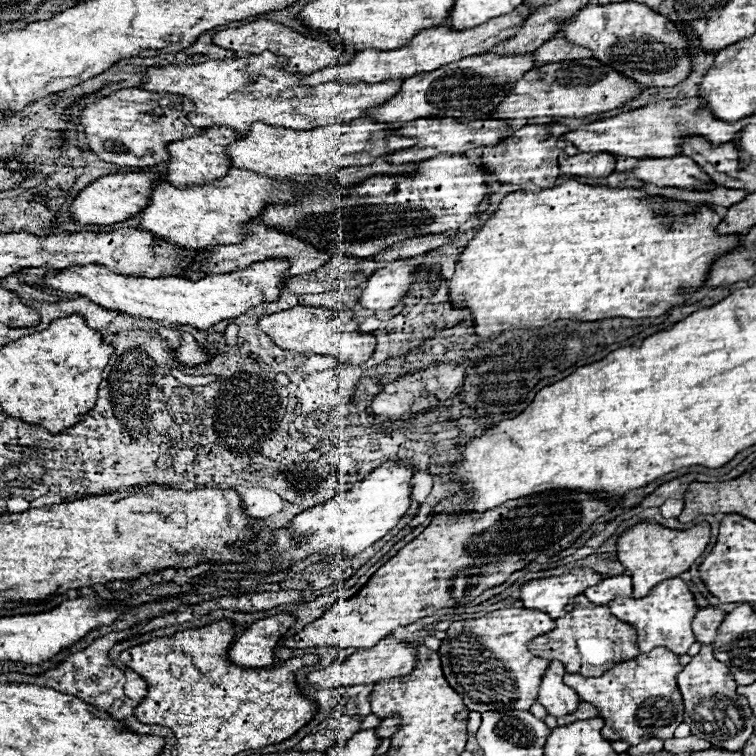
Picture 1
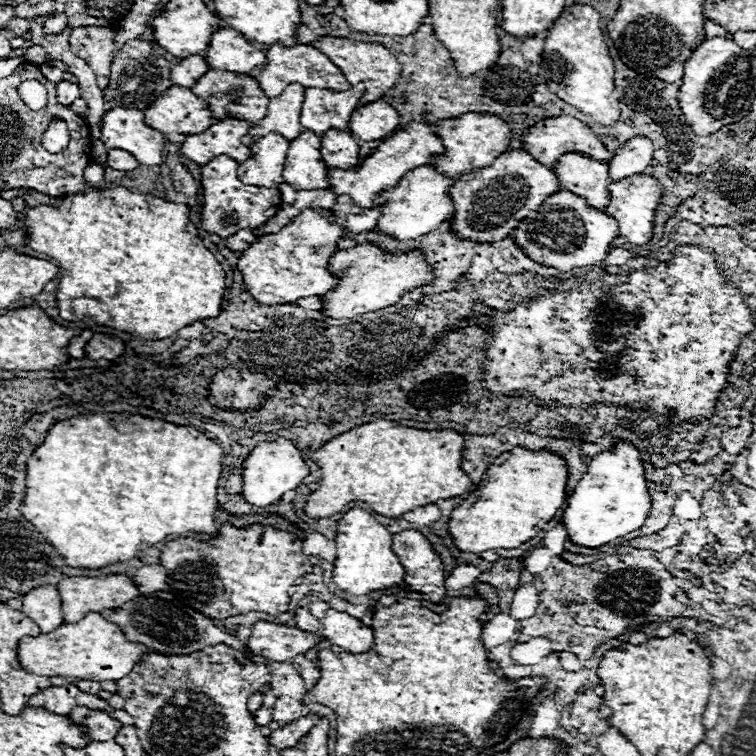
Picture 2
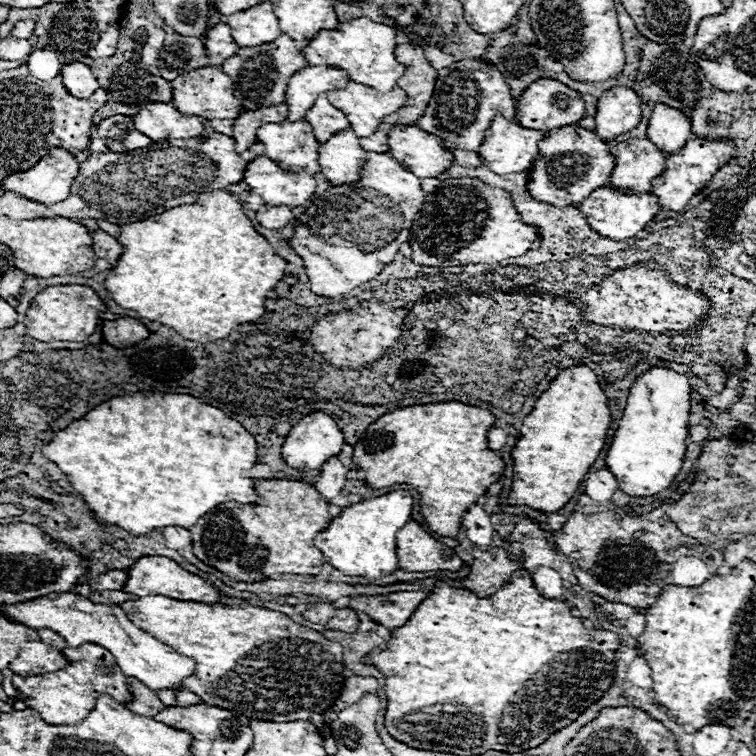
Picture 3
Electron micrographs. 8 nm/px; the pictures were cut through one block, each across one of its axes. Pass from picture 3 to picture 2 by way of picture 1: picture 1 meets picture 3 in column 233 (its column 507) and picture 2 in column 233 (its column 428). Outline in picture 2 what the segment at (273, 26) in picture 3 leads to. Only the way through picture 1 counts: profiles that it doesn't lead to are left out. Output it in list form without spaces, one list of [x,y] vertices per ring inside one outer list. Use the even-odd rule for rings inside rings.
[[[222,28],[212,36],[204,58],[214,70],[228,70],[238,74],[250,72],[252,68],[264,66],[268,62],[264,50],[256,48],[232,28]]]

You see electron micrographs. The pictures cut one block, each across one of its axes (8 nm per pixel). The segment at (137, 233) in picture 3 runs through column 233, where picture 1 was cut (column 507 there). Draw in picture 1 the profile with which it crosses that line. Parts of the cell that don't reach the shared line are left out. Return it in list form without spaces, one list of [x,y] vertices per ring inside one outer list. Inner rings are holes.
[[[568,180],[564,184],[558,184],[558,186],[540,190],[540,192],[510,192],[508,196],[502,198],[498,210],[486,220],[486,224],[476,232],[476,236],[468,242],[464,252],[458,256],[454,276],[442,278],[440,282],[444,282],[444,286],[448,286],[452,306],[458,306],[458,302],[464,298],[464,308],[470,310],[470,314],[474,318],[474,332],[476,332],[476,336],[482,336],[482,338],[498,336],[510,328],[524,328],[524,326],[542,328],[542,326],[548,326],[556,320],[590,320],[592,322],[592,320],[604,320],[604,318],[614,318],[614,316],[656,318],[672,306],[686,304],[690,294],[696,292],[704,284],[704,280],[708,276],[706,270],[710,268],[710,264],[718,256],[722,256],[738,246],[740,238],[736,238],[736,234],[734,236],[718,234],[716,232],[718,224],[720,224],[720,216],[708,206],[698,208],[698,204],[692,204],[692,202],[664,200],[660,196],[650,196],[646,192],[640,192],[636,188],[588,186],[588,184],[580,184],[576,180]]]

